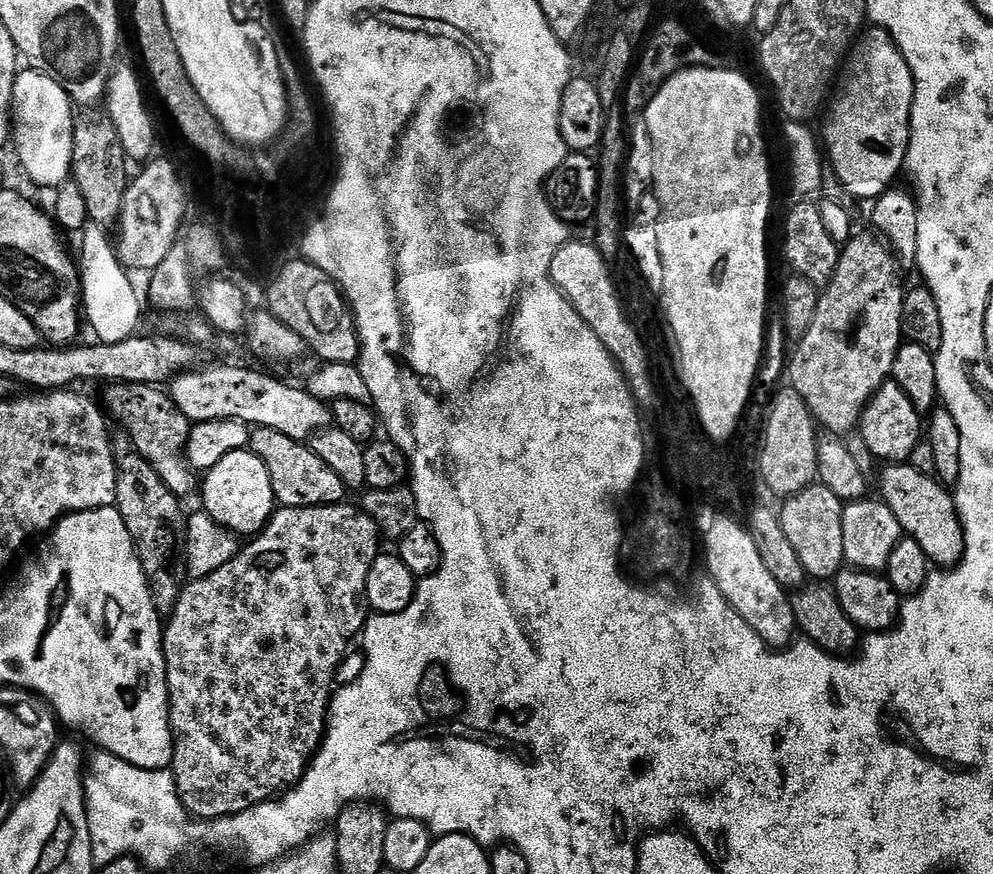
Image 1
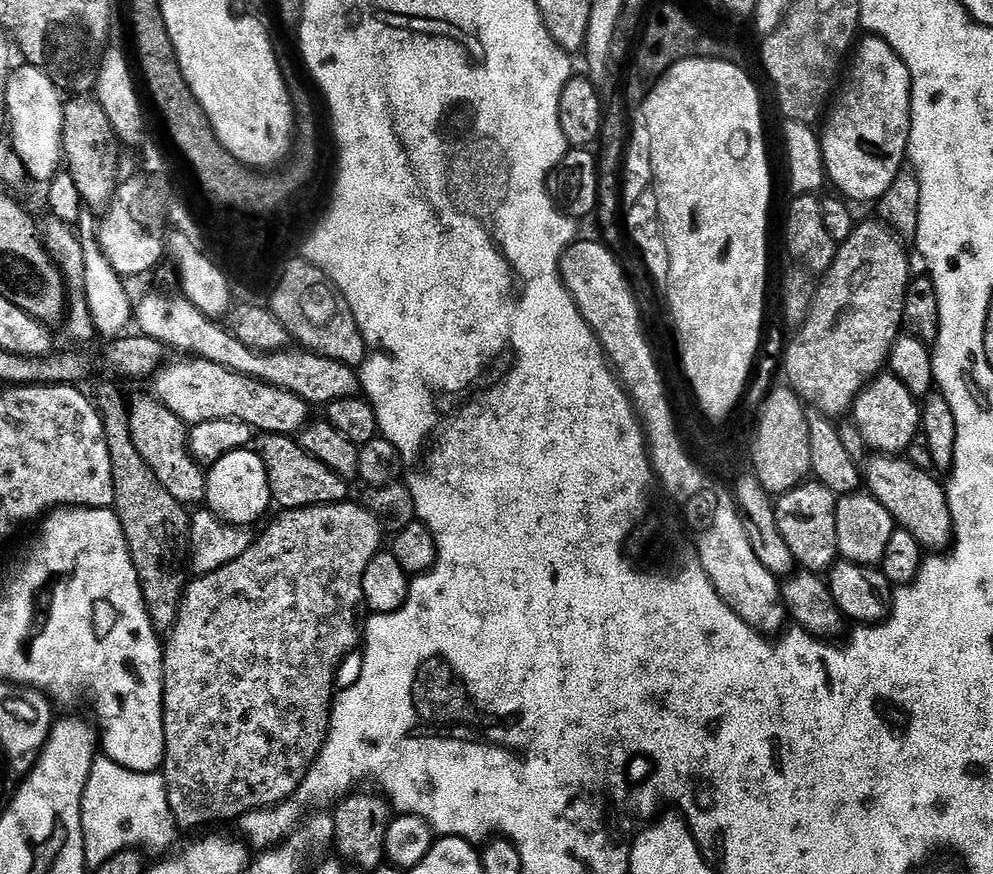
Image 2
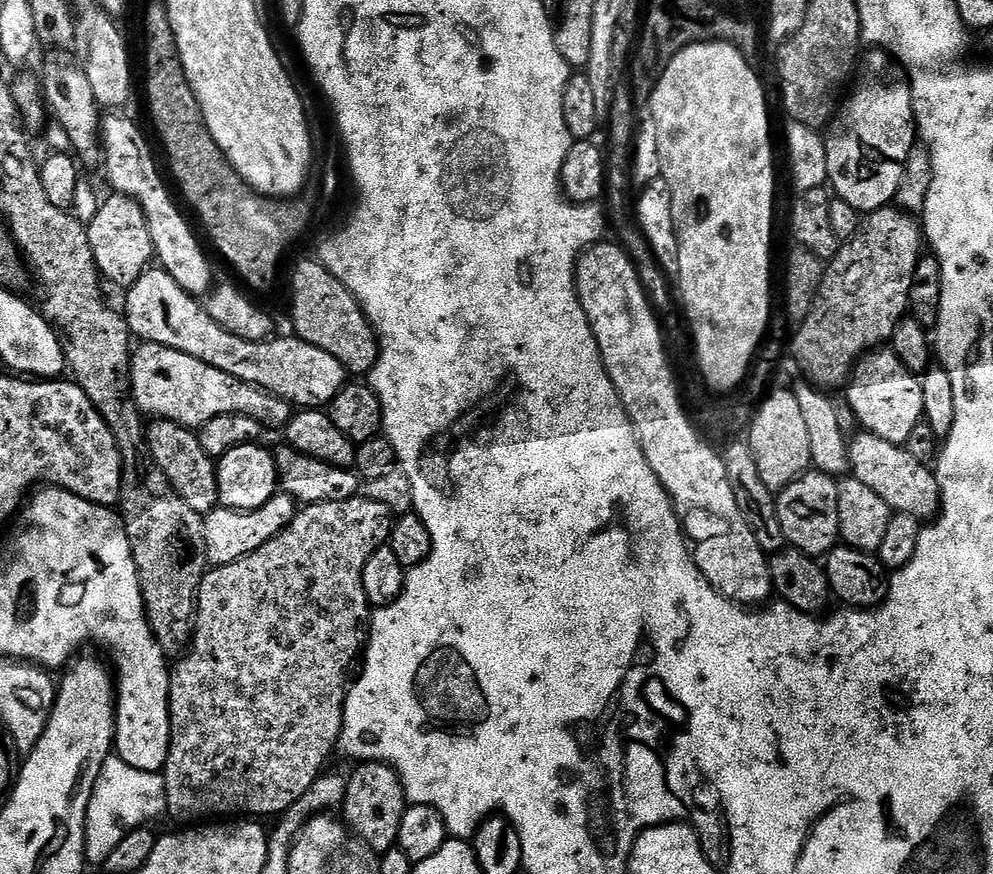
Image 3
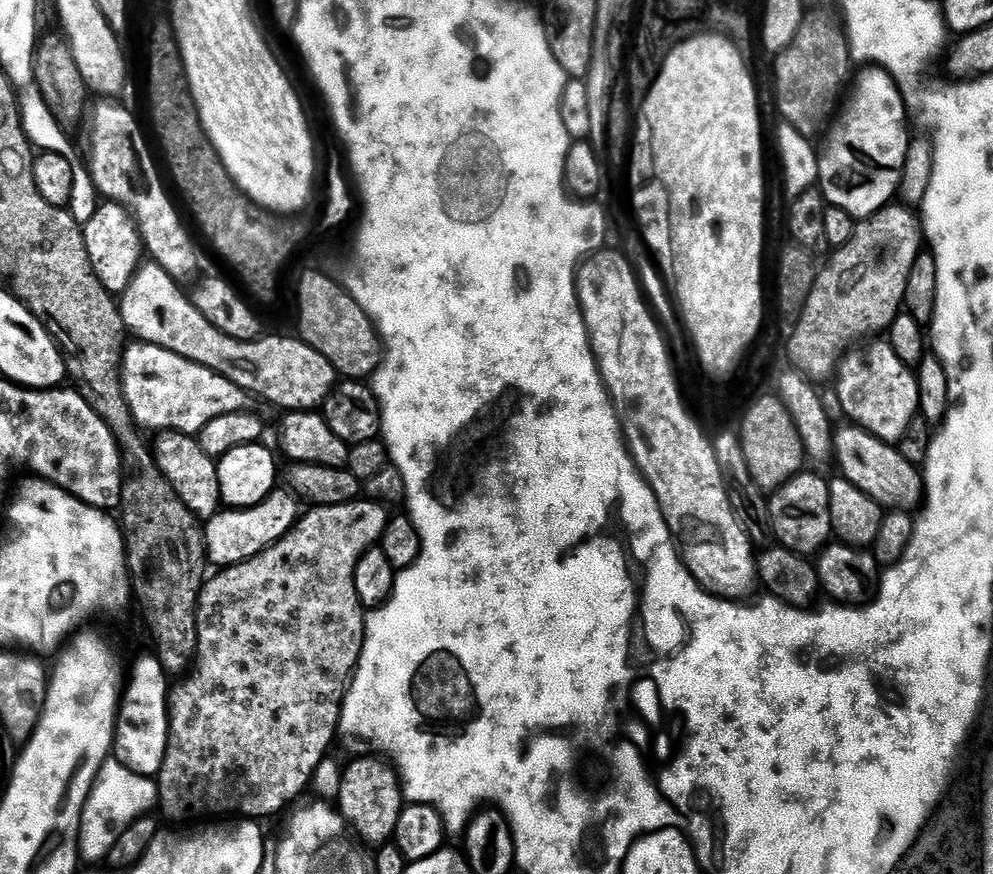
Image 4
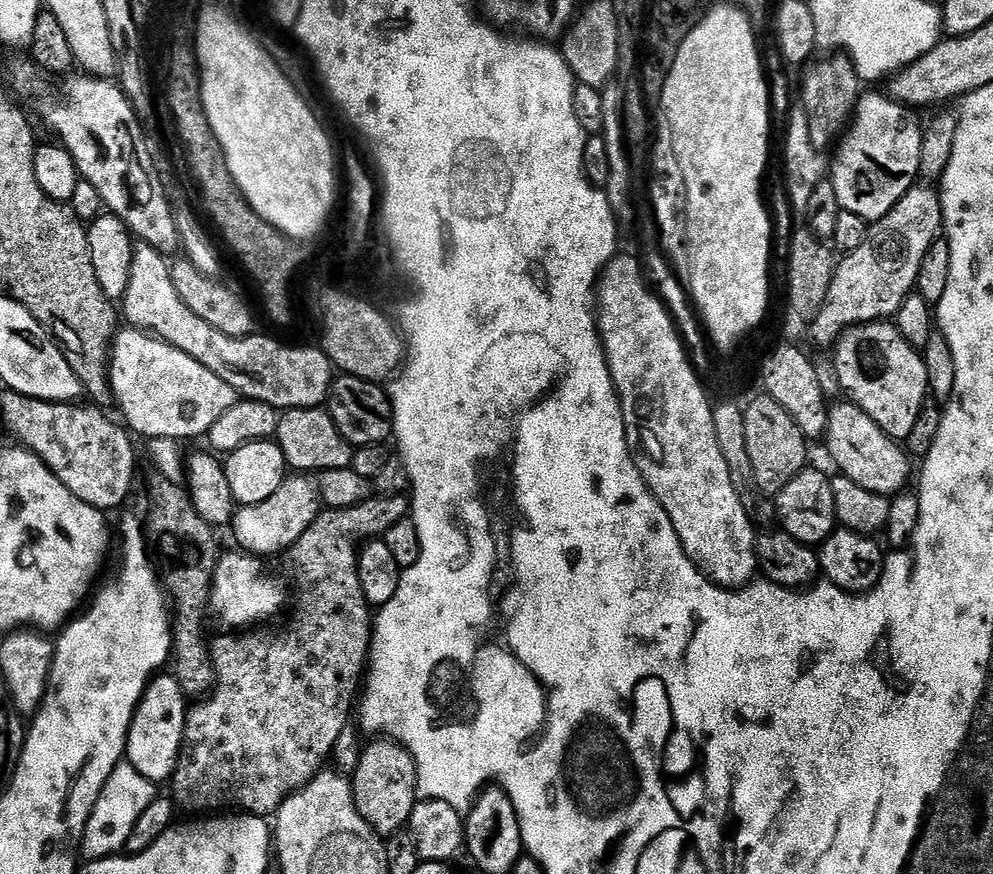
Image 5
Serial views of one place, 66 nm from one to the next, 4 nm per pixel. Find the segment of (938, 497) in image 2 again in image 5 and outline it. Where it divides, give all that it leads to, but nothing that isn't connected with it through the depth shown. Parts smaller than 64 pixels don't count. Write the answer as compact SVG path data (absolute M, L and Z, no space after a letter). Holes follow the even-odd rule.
M836 402L827 409L828 426L826 441L828 440L828 452L832 460L837 464L839 471L849 476L860 486L877 492L880 496L892 498L897 493L905 491L904 483L908 480L912 468L908 465L910 456L907 451L891 436L884 431L860 409L857 404L851 402Z

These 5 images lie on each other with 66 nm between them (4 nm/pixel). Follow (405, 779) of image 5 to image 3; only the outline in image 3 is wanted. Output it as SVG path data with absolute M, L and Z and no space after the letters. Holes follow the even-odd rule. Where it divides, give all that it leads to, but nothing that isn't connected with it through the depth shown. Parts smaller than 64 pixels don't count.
M360 762L353 768L356 769L353 770L352 776L347 777L348 789L342 805L345 816L343 819L347 827L368 847L373 848L378 854L383 854L397 847L400 839L400 823L406 807L400 776L391 764L383 762Z

